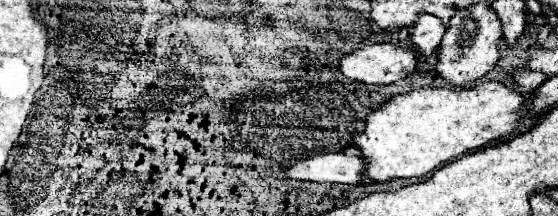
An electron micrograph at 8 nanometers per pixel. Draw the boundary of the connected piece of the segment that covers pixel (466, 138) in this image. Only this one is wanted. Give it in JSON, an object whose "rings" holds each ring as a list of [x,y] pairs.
{"rings":[[[482,82],[474,88],[450,90],[450,88],[418,88],[406,94],[398,94],[388,100],[382,108],[374,110],[366,120],[366,130],[356,136],[354,146],[358,146],[368,162],[366,180],[372,182],[388,182],[396,178],[422,178],[434,168],[470,152],[476,148],[484,148],[492,140],[512,134],[518,128],[518,122],[526,114],[526,96],[504,82]]]}

